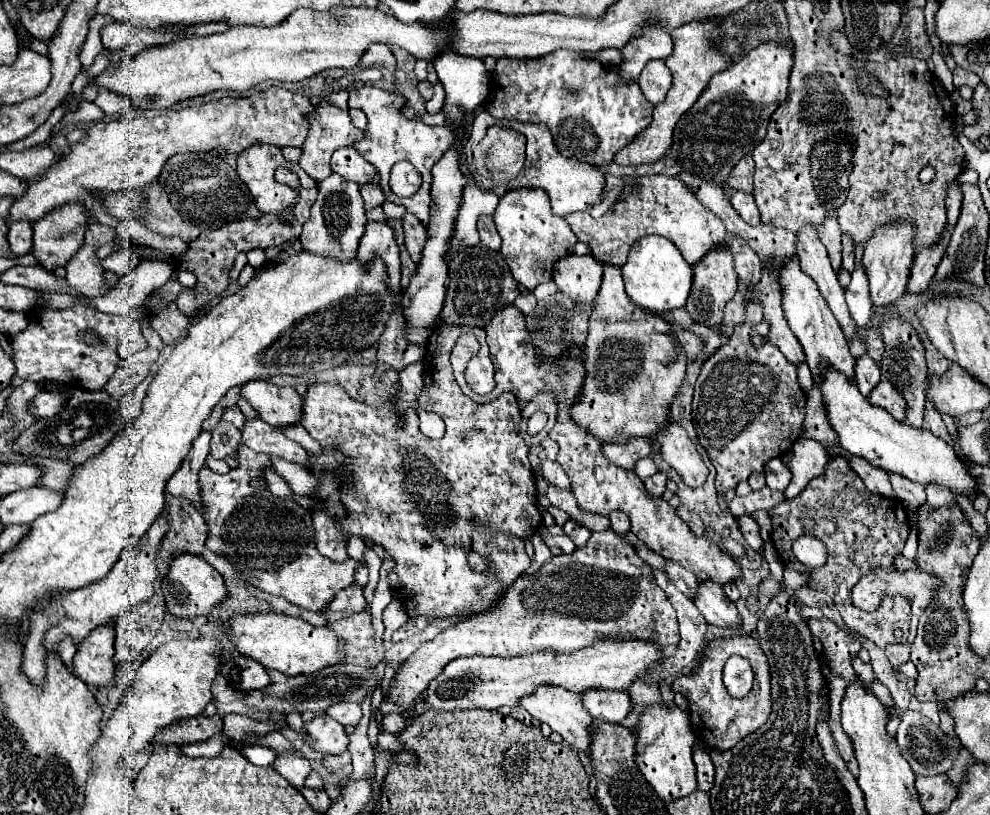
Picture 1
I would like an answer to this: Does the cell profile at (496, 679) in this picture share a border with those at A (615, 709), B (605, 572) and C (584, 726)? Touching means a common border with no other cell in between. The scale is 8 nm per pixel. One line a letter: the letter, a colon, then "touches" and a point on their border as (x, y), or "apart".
A: touches (603, 689)
B: touches (540, 651)
C: touches (549, 684)

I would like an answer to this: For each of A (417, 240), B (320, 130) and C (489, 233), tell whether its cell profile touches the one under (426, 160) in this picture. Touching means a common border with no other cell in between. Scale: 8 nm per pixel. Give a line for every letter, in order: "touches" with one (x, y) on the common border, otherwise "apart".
A: touches (418, 220)
B: touches (358, 139)
C: apart

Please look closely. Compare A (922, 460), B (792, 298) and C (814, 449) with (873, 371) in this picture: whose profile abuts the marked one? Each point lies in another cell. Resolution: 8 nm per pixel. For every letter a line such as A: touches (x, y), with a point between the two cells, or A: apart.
A: touches (859, 392)
B: touches (854, 371)
C: apart

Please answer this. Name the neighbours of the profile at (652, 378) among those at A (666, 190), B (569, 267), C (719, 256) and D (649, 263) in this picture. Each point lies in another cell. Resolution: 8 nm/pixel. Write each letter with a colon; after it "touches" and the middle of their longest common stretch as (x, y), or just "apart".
A: touches (612, 265)
B: touches (600, 283)
C: apart
D: touches (629, 296)

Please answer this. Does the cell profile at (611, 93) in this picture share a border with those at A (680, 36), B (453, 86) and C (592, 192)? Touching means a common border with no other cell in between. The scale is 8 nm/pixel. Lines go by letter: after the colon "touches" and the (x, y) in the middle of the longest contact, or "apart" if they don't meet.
A: touches (635, 136)
B: touches (491, 88)
C: touches (551, 135)

